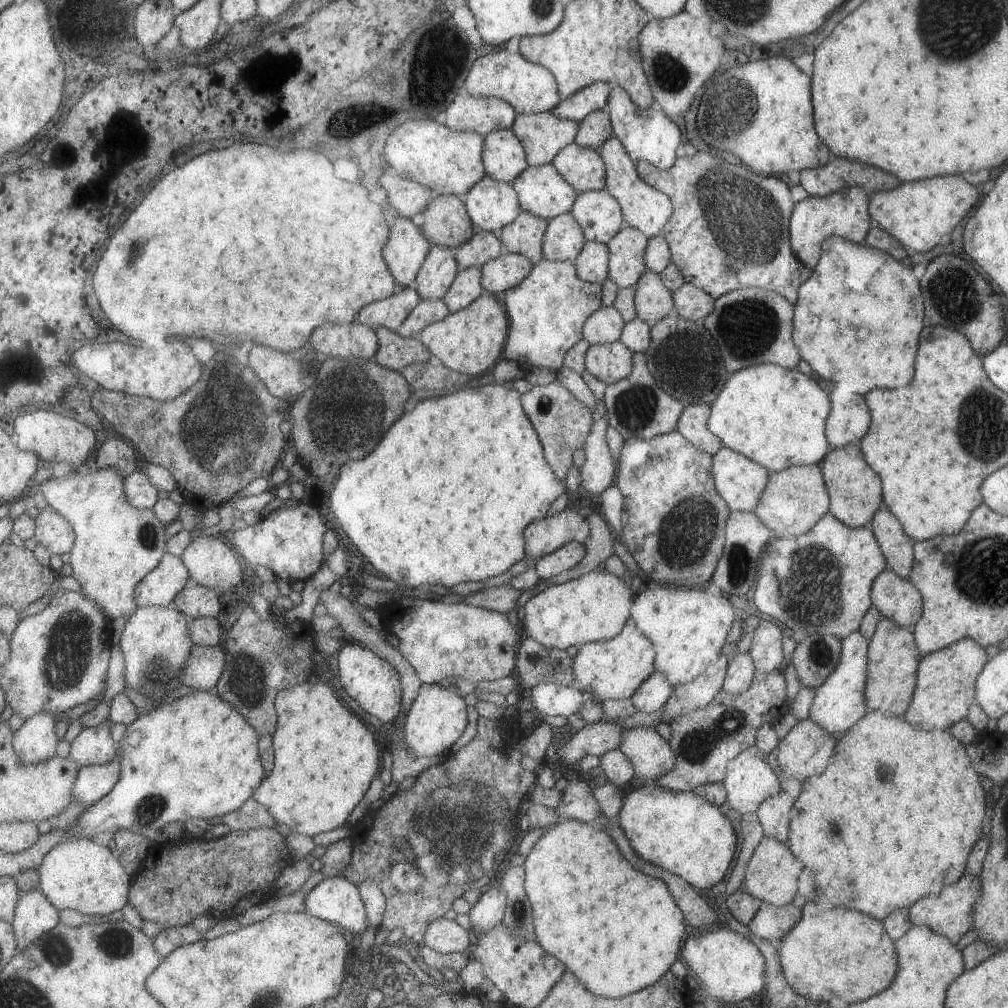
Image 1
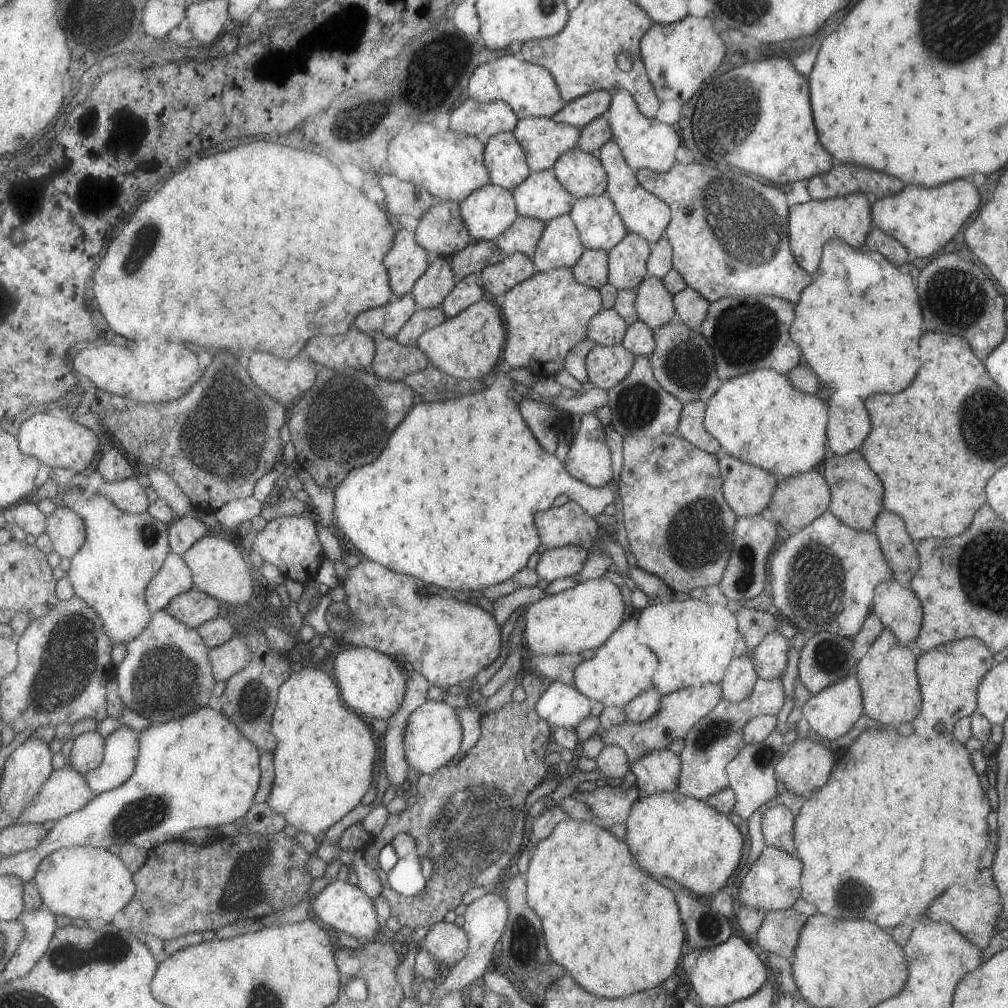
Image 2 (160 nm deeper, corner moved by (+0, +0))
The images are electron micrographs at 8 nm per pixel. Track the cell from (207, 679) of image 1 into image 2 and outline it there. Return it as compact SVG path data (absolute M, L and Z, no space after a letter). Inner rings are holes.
M236 632L226 643L208 650L214 679L226 681L232 674L247 666L250 659L250 646L246 638Z

